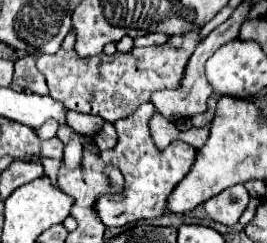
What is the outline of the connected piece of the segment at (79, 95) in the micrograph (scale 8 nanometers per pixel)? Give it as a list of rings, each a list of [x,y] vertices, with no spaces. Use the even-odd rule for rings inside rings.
[[[194,29],[190,33],[184,35],[172,35],[168,37],[168,41],[164,45],[152,45],[152,47],[144,47],[138,49],[134,47],[128,53],[120,53],[116,51],[114,55],[94,55],[94,57],[80,57],[74,49],[66,51],[64,47],[60,47],[54,55],[40,55],[38,57],[38,69],[40,73],[46,77],[50,95],[58,101],[62,101],[68,109],[78,111],[78,113],[90,113],[90,115],[100,115],[104,121],[118,121],[124,119],[128,115],[132,115],[142,103],[150,101],[150,95],[158,89],[176,89],[180,87],[182,79],[184,79],[184,71],[186,65],[194,53],[194,49],[200,43],[200,31],[202,29]]]

